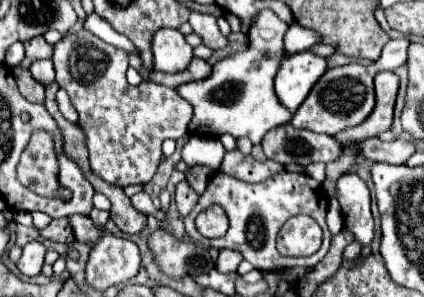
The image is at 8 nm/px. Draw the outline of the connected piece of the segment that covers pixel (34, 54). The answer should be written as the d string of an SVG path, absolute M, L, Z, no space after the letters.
M33 38L33 40L27 40L25 42L25 58L23 62L19 64L19 68L29 68L33 62L37 60L43 60L43 58L51 58L51 52L53 52L53 46L49 46L43 38Z

